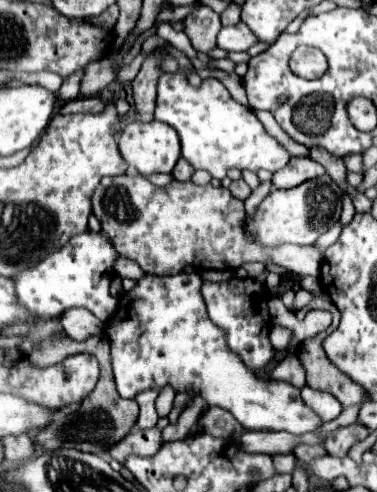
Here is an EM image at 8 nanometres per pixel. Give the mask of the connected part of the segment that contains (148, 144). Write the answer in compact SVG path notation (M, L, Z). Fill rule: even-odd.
M134 120L124 126L120 138L118 138L118 148L122 158L130 168L134 168L138 174L154 174L154 172L164 172L170 174L180 158L180 138L176 136L176 130L168 124L160 124L158 120L152 120L148 124Z

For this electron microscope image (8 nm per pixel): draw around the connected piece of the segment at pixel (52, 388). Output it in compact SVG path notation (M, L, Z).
M74 354L74 356L64 358L58 364L50 364L42 368L36 364L26 364L24 368L8 372L6 378L18 378L18 380L4 382L4 390L32 404L40 404L42 408L48 408L50 412L58 412L72 402L82 402L84 396L88 396L94 390L98 382L98 374L100 374L98 360L92 354Z

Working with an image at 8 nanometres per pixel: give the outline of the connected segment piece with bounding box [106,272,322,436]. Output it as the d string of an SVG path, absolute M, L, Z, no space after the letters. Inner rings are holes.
M182 272L176 276L144 274L144 278L140 278L130 292L124 292L120 296L118 308L106 324L106 338L110 342L112 372L118 394L122 398L134 398L142 390L162 390L166 384L170 384L174 392L194 392L204 398L206 406L220 406L232 412L232 416L248 430L286 430L300 436L322 426L322 420L302 402L298 388L288 386L282 380L258 378L250 368L246 368L246 364L242 364L240 356L230 352L226 332L220 326L212 324L212 320L208 320L200 286L202 278L198 272Z

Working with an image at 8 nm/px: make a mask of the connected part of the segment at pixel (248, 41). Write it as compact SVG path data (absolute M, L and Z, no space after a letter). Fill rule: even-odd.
M244 22L236 26L226 26L218 34L218 46L230 52L246 52L256 42L256 36L252 36L252 30Z

